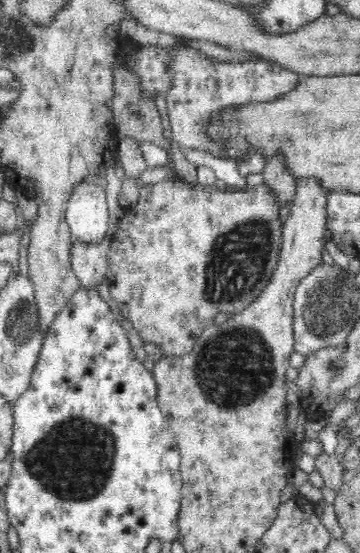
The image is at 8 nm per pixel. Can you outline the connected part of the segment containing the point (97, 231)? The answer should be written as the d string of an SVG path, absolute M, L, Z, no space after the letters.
M85 179L75 185L65 220L73 241L101 244L109 231L108 201L103 182Z

